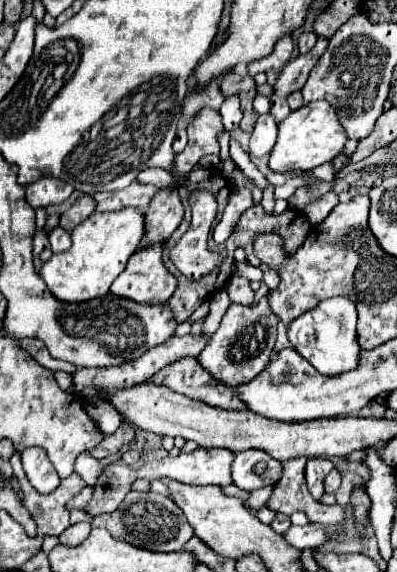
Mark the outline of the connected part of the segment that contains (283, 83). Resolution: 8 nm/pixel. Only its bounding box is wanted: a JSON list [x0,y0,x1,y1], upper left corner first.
[270,36,328,122]

